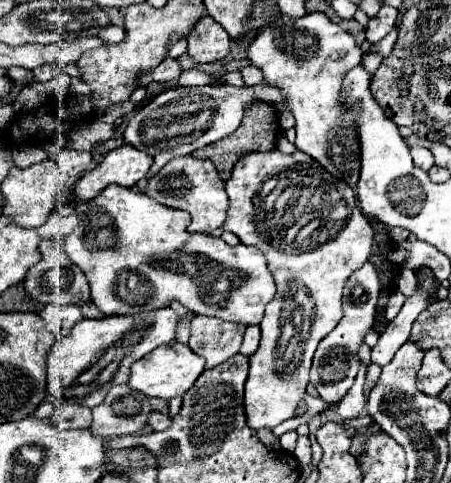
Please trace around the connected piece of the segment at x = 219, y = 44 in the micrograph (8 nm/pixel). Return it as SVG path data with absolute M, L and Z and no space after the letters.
M202 16L188 34L188 56L196 64L218 62L230 50L230 36L214 18Z

